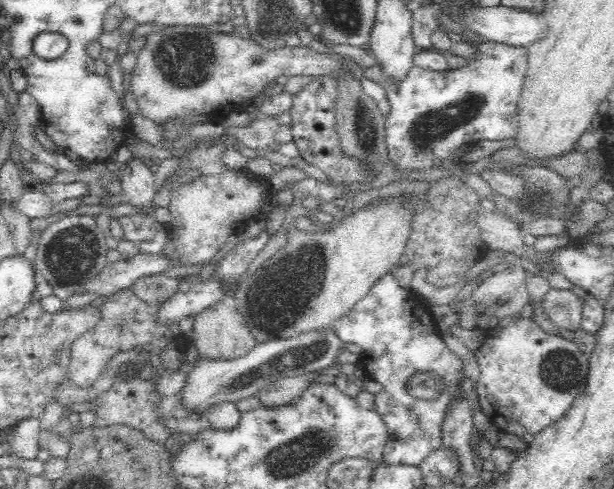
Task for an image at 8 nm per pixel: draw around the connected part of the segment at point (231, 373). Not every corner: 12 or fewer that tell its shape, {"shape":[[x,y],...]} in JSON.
{"shape":[[335,330],[257,342],[238,359],[199,356],[181,405],[204,413],[282,377],[330,368]]}

